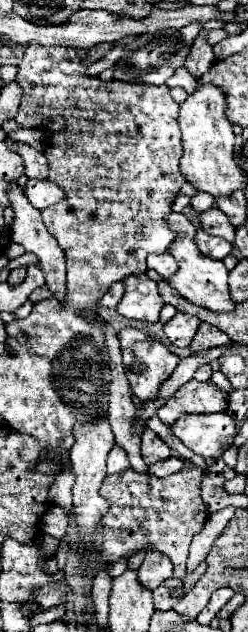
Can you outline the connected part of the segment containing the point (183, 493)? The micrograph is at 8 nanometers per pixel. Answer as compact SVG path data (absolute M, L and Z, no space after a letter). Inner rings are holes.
M197 466L183 468L167 478L139 474L135 470L105 476L99 494L111 504L101 520L105 528L101 544L103 560L113 562L149 546L167 554L173 562L175 576L183 578L191 538L207 520L207 506L201 498L201 472L197 472Z

